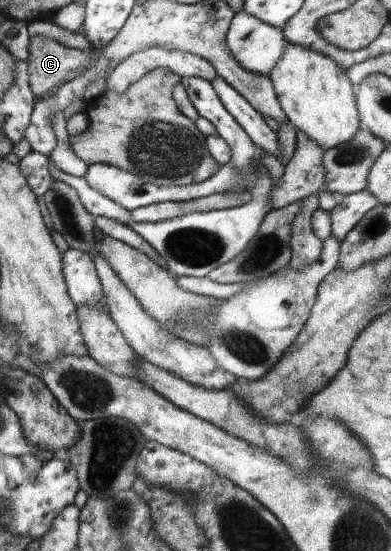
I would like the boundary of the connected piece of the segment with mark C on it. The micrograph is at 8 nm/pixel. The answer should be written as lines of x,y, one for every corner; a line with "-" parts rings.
40,34
29,37
28,86
34,97
42,97
54,86
65,84
85,62
93,58
94,50
64,48

